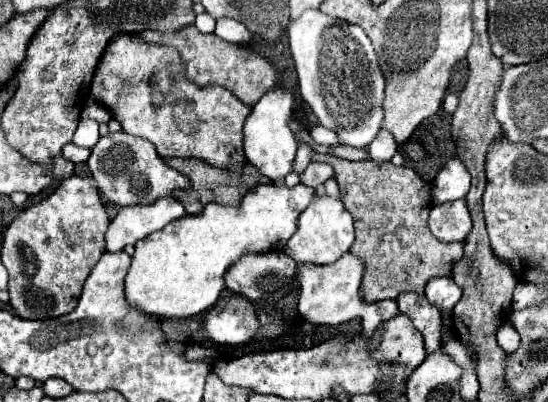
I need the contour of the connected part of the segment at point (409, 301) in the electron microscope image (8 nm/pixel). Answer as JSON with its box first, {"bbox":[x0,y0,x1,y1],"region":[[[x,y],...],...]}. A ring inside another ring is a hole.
{"bbox":[397,292,443,354],"region":[[[403,292],[401,296],[397,296],[397,306],[399,312],[409,316],[415,324],[415,328],[423,334],[425,338],[425,348],[427,354],[439,350],[439,332],[443,328],[443,320],[441,320],[441,312],[431,306],[425,298],[425,294],[415,294],[415,292]]]}

